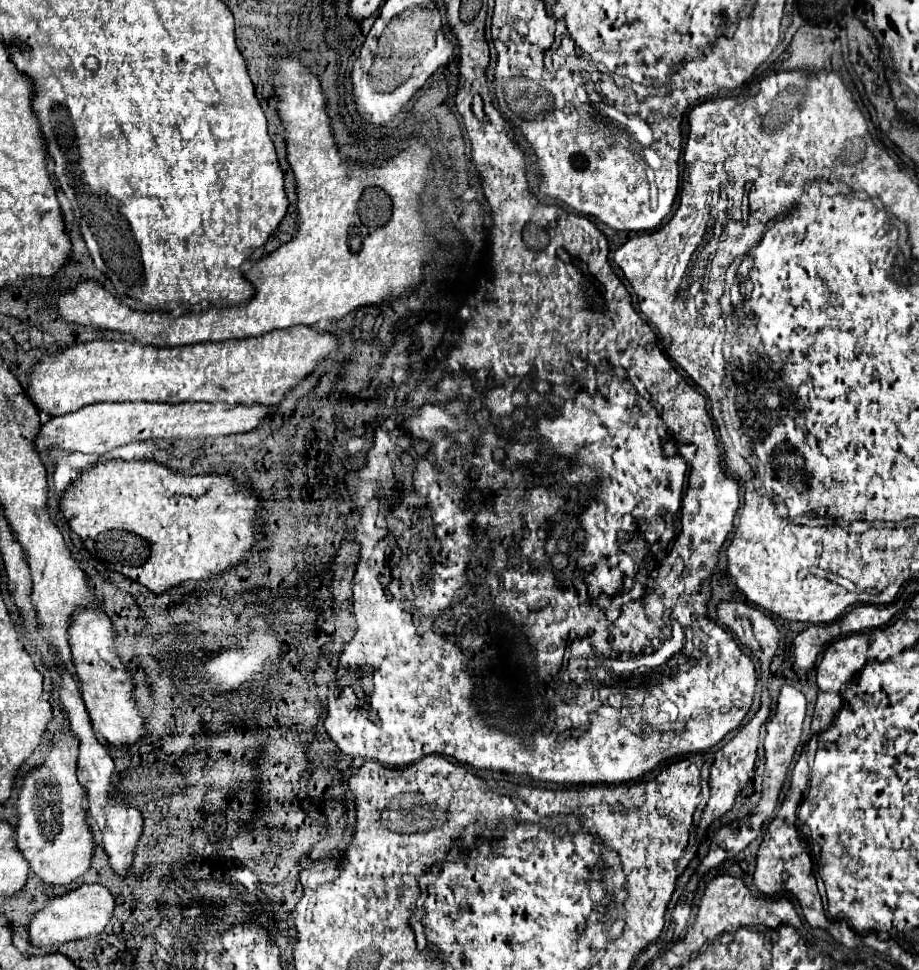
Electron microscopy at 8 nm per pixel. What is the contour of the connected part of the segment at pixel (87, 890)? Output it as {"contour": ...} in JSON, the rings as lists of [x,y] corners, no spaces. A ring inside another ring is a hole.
{"contour":[[[99,883],[81,885],[75,891],[69,891],[53,901],[47,901],[47,905],[39,913],[35,913],[35,917],[31,919],[31,925],[29,925],[31,943],[35,947],[47,949],[49,945],[67,943],[71,939],[99,935],[107,927],[109,919],[113,917],[113,907],[115,907],[115,899],[105,885],[99,885]]]}

